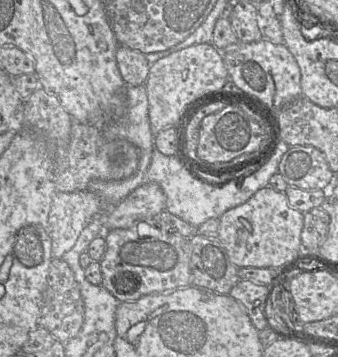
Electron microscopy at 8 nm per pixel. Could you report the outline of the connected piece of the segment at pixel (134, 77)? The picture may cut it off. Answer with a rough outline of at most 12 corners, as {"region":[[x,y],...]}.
{"region":[[119,45],[116,61],[127,86],[145,84],[145,54]]}

